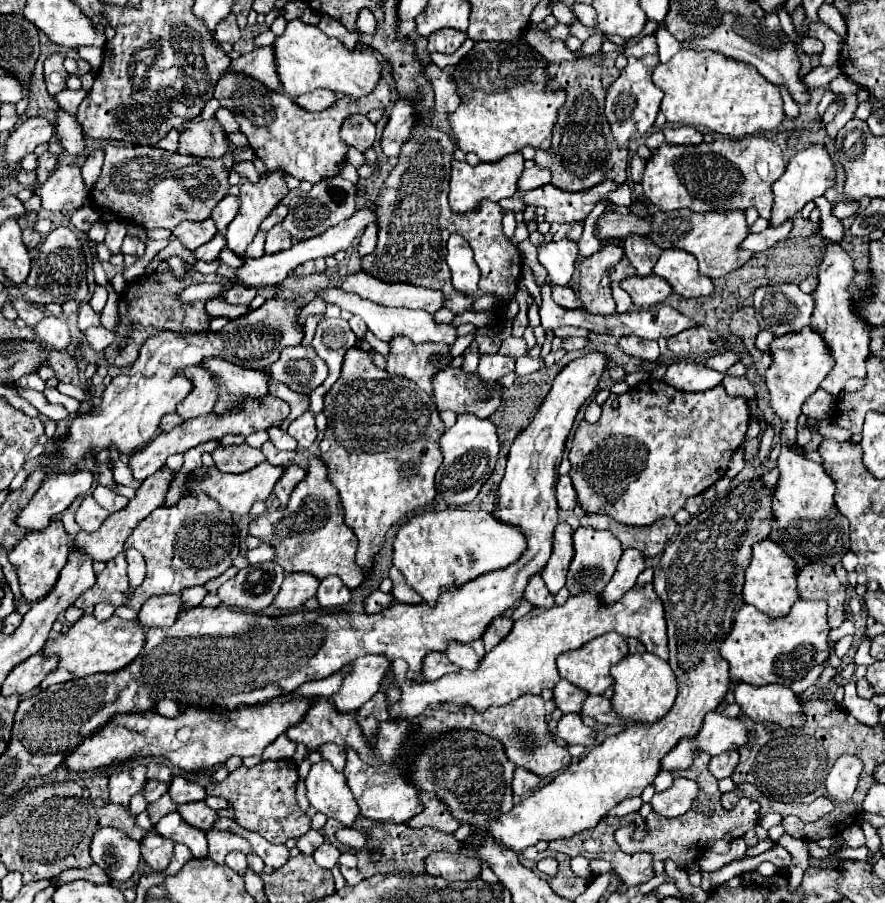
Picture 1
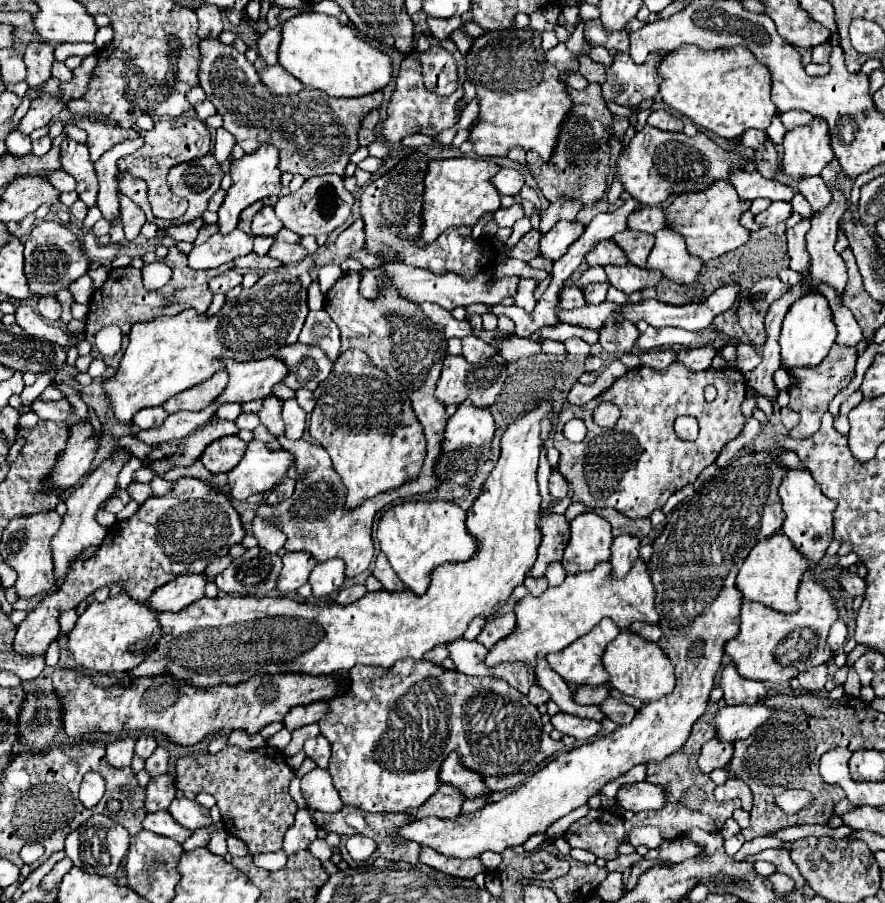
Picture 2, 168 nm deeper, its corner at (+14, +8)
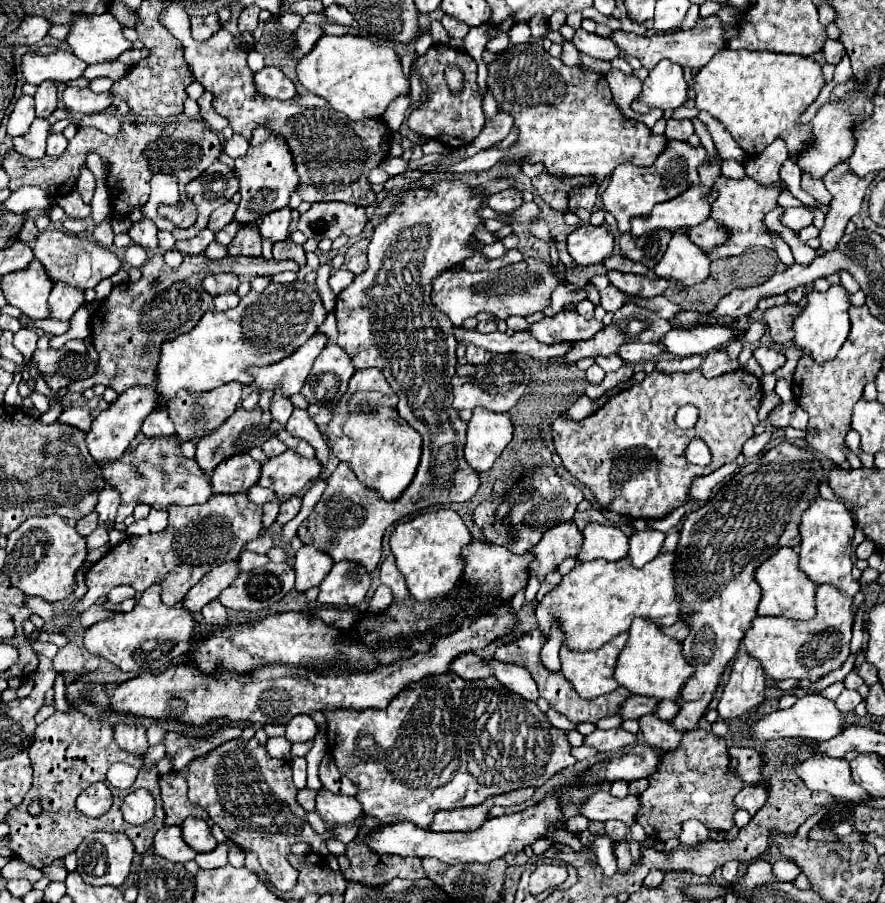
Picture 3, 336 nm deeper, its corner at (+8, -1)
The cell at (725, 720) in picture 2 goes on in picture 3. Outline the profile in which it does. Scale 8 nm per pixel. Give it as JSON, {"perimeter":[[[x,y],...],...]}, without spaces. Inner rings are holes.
{"perimeter":[[[804,695],[790,709],[774,711],[770,715],[764,715],[760,721],[750,723],[750,739],[768,741],[768,739],[782,739],[782,737],[806,737],[814,741],[826,741],[840,735],[844,727],[846,727],[844,713],[834,705],[834,701],[820,695]]]}

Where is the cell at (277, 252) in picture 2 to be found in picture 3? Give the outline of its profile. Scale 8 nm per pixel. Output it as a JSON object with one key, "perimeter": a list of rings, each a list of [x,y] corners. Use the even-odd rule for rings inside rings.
{"perimeter":[[[280,241],[280,243],[274,243],[272,247],[272,253],[274,253],[274,259],[280,259],[280,261],[286,261],[286,259],[294,259],[296,263],[300,263],[302,267],[306,265],[306,253],[300,245],[292,243],[292,241]]]}

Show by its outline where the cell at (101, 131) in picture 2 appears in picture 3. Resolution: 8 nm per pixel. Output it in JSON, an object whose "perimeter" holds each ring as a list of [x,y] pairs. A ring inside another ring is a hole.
{"perimeter":[[[94,113],[94,115],[82,115],[80,125],[84,127],[96,127],[102,133],[114,135],[120,131],[120,121],[116,119],[114,113]]]}

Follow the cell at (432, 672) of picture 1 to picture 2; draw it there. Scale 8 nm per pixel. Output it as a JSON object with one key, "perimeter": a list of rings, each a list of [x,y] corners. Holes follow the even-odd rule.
{"perimeter":[[[436,646],[434,650],[426,652],[422,660],[428,660],[428,662],[432,662],[432,664],[438,664],[438,666],[442,666],[444,670],[454,670],[454,662],[450,660],[446,646]]]}

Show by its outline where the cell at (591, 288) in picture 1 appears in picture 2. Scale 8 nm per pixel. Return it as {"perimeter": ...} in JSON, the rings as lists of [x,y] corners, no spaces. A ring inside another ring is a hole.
{"perimeter":[[[608,282],[591,283],[588,284],[588,286],[584,286],[584,288],[582,288],[582,294],[584,294],[586,304],[598,304],[598,302],[604,302],[609,286],[610,284]]]}

